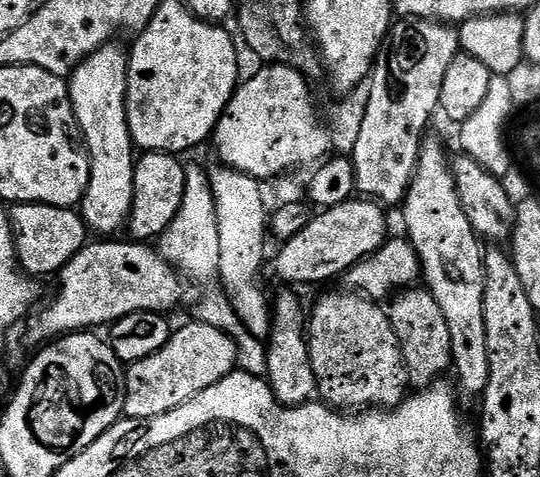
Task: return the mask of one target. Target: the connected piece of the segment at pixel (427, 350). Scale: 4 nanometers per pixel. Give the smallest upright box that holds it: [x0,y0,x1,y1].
[388,285,451,388]

